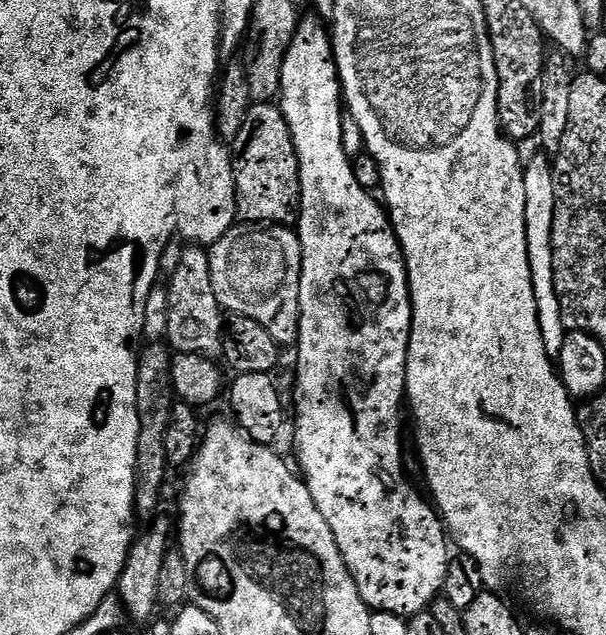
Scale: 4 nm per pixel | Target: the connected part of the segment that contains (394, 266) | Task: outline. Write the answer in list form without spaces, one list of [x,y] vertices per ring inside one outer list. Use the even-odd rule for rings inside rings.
[[[312,16],[313,18],[307,18],[298,23],[298,32],[292,42],[288,53],[285,55],[285,62],[283,65],[282,74],[279,81],[279,92],[277,98],[277,105],[282,110],[285,120],[289,124],[289,130],[294,138],[295,147],[298,150],[299,163],[300,163],[300,174],[302,176],[302,200],[300,202],[299,216],[297,219],[297,233],[299,235],[300,246],[303,248],[303,272],[301,274],[300,284],[300,302],[301,302],[301,318],[299,322],[299,339],[297,341],[297,349],[299,348],[299,423],[294,423],[293,426],[293,438],[295,434],[295,446],[299,449],[299,466],[298,469],[301,471],[302,477],[305,479],[308,488],[311,489],[311,495],[313,500],[317,504],[317,508],[327,518],[329,528],[333,528],[333,534],[339,545],[339,551],[343,553],[343,559],[347,561],[347,566],[351,569],[352,576],[355,577],[355,582],[359,586],[361,596],[367,601],[368,606],[371,607],[372,611],[382,612],[385,614],[397,614],[401,618],[412,619],[416,614],[424,613],[430,607],[431,603],[436,598],[440,597],[444,593],[447,584],[447,569],[451,567],[451,559],[453,557],[452,551],[447,551],[447,542],[449,546],[449,534],[445,529],[445,523],[437,513],[436,507],[432,505],[430,501],[427,502],[422,498],[421,495],[415,491],[415,486],[410,482],[409,479],[403,475],[403,410],[405,414],[405,399],[407,396],[407,357],[409,356],[409,344],[411,343],[411,284],[407,279],[407,264],[403,260],[403,250],[399,246],[399,238],[395,235],[395,227],[391,224],[388,211],[385,209],[384,203],[380,201],[372,191],[365,189],[361,183],[357,180],[355,175],[356,163],[351,162],[351,158],[347,155],[347,146],[343,143],[343,118],[345,122],[345,103],[343,101],[343,83],[339,81],[339,63],[337,61],[337,50],[333,45],[333,38],[327,35],[327,30],[322,21],[318,17]]]

